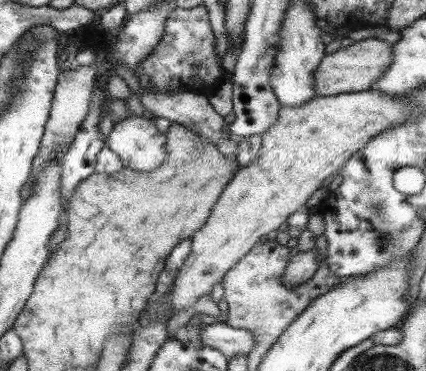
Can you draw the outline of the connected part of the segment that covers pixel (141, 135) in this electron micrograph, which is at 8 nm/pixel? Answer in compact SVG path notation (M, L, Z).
M132 116L114 126L106 146L120 158L123 167L144 173L161 167L168 155L167 141L154 122Z

